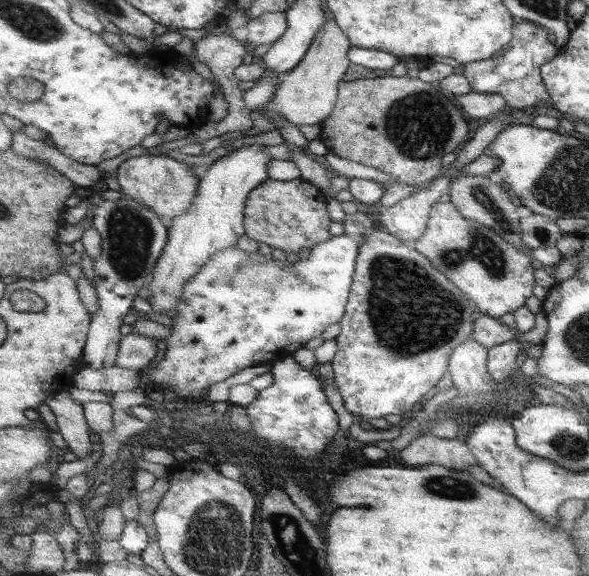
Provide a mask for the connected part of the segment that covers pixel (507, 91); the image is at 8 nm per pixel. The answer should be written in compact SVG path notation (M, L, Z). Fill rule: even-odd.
M517 21L512 43L490 59L465 65L463 73L470 80L475 92L500 94L506 98L509 107L536 109L539 104L551 100L542 76L542 68L555 59L559 52L548 30L529 21Z

